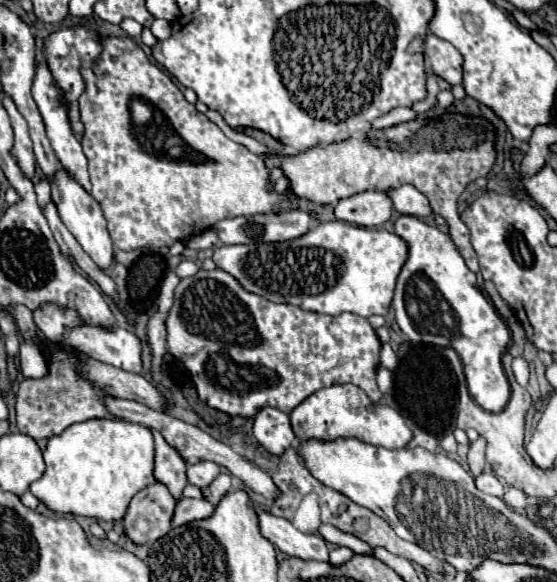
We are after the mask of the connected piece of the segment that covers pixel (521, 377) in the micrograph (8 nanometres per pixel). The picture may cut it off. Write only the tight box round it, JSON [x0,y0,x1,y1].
[512,358,528,386]

